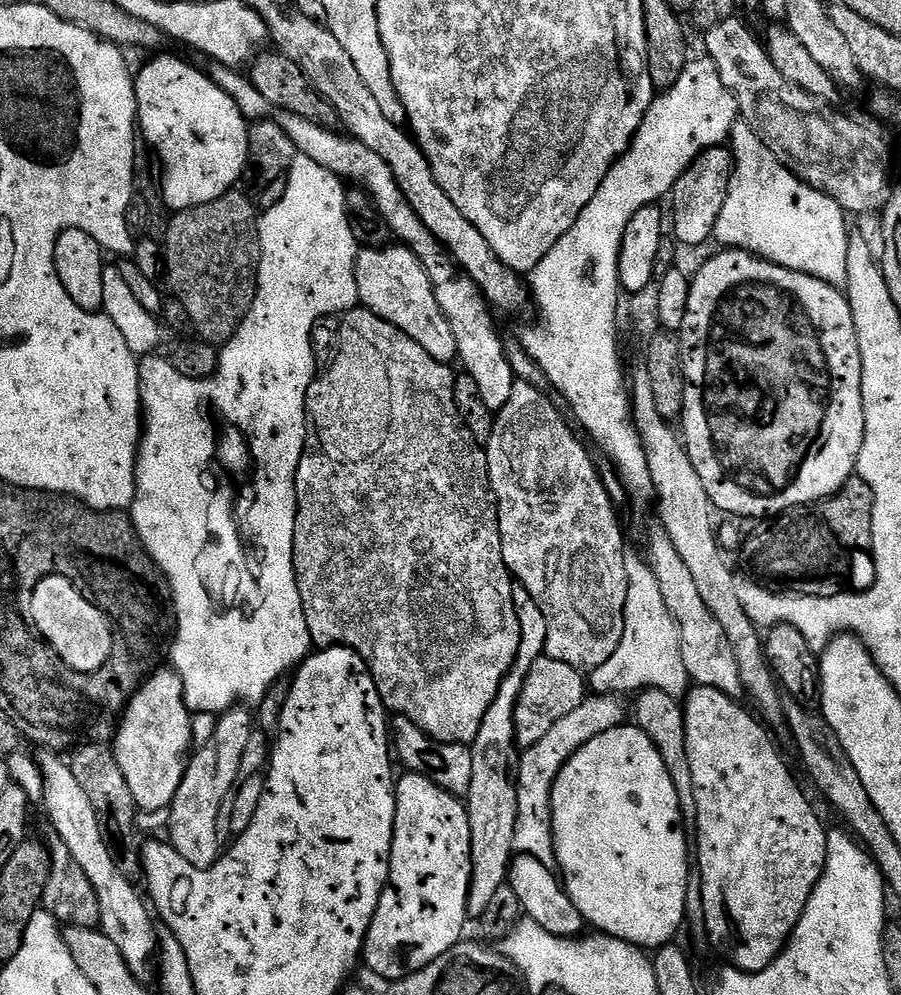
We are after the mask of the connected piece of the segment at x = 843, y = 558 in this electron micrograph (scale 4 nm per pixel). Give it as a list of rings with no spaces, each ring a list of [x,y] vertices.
[[[853,474],[846,481],[834,496],[828,496],[824,500],[815,500],[813,504],[803,504],[797,508],[791,508],[785,512],[780,512],[777,516],[765,519],[748,537],[744,540],[744,545],[740,548],[740,560],[745,564],[747,571],[755,579],[763,582],[767,587],[778,592],[793,592],[799,596],[842,596],[846,592],[853,591],[852,575],[859,573],[864,560],[872,560],[872,507],[874,506],[874,494],[870,486],[859,474]]]

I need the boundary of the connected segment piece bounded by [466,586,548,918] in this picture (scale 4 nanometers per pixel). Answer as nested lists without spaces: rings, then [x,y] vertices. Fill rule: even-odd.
[[[513,587],[512,597],[516,603],[520,641],[516,660],[506,674],[502,686],[498,686],[498,694],[494,702],[490,702],[490,710],[486,710],[486,718],[482,718],[482,730],[478,730],[478,738],[470,745],[474,775],[470,778],[470,790],[466,797],[468,821],[470,822],[470,842],[472,843],[472,881],[468,886],[468,915],[478,918],[484,911],[500,885],[508,879],[508,866],[512,863],[514,849],[514,826],[518,814],[518,798],[516,797],[516,769],[518,767],[518,745],[516,727],[514,726],[514,710],[518,702],[518,694],[522,690],[522,682],[526,682],[526,674],[532,663],[545,655],[546,618],[540,607],[530,598],[525,588]]]

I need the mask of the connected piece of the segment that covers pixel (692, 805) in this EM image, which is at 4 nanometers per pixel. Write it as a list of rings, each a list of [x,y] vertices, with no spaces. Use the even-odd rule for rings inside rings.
[[[657,688],[643,689],[636,697],[634,714],[635,725],[647,734],[654,742],[655,748],[662,755],[662,762],[670,773],[671,781],[675,785],[679,798],[681,820],[687,829],[695,829],[697,820],[697,803],[694,801],[693,779],[690,773],[690,762],[686,755],[684,711],[679,699],[666,694]],[[637,699],[637,700],[636,700]]]

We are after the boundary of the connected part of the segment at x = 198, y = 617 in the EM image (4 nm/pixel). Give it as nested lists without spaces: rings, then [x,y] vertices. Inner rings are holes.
[[[299,154],[288,167],[286,177],[288,185],[277,204],[268,208],[268,213],[259,217],[260,221],[260,273],[256,279],[256,297],[252,303],[250,314],[242,322],[242,326],[230,338],[228,343],[219,349],[219,369],[207,380],[186,378],[174,370],[171,359],[160,357],[160,354],[145,356],[140,365],[140,406],[142,409],[143,432],[140,447],[136,454],[136,496],[132,500],[130,515],[132,524],[144,548],[152,555],[157,568],[164,573],[164,579],[172,590],[172,603],[176,613],[174,639],[170,644],[171,667],[178,675],[184,687],[184,701],[189,712],[195,714],[210,712],[223,714],[229,708],[241,704],[256,706],[267,691],[281,678],[287,677],[297,666],[304,663],[313,651],[310,630],[306,626],[306,614],[302,606],[302,598],[298,594],[298,582],[294,574],[294,522],[296,521],[296,471],[300,458],[304,454],[304,442],[308,437],[310,421],[307,417],[306,402],[308,388],[317,375],[316,356],[312,353],[312,327],[323,316],[335,317],[337,314],[349,312],[360,304],[358,282],[356,281],[356,254],[358,241],[354,229],[350,226],[346,206],[344,205],[345,185],[339,176],[330,170],[318,166],[314,158],[306,158]],[[208,386],[214,391],[208,396]],[[200,552],[200,560],[186,560],[186,556],[196,556]]]

